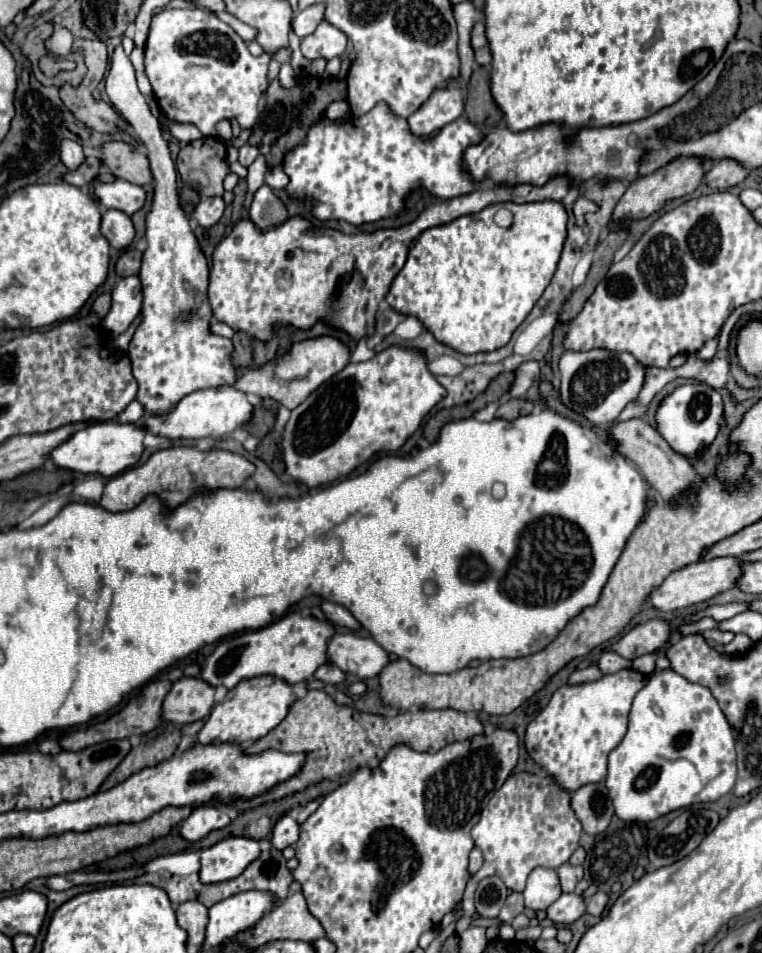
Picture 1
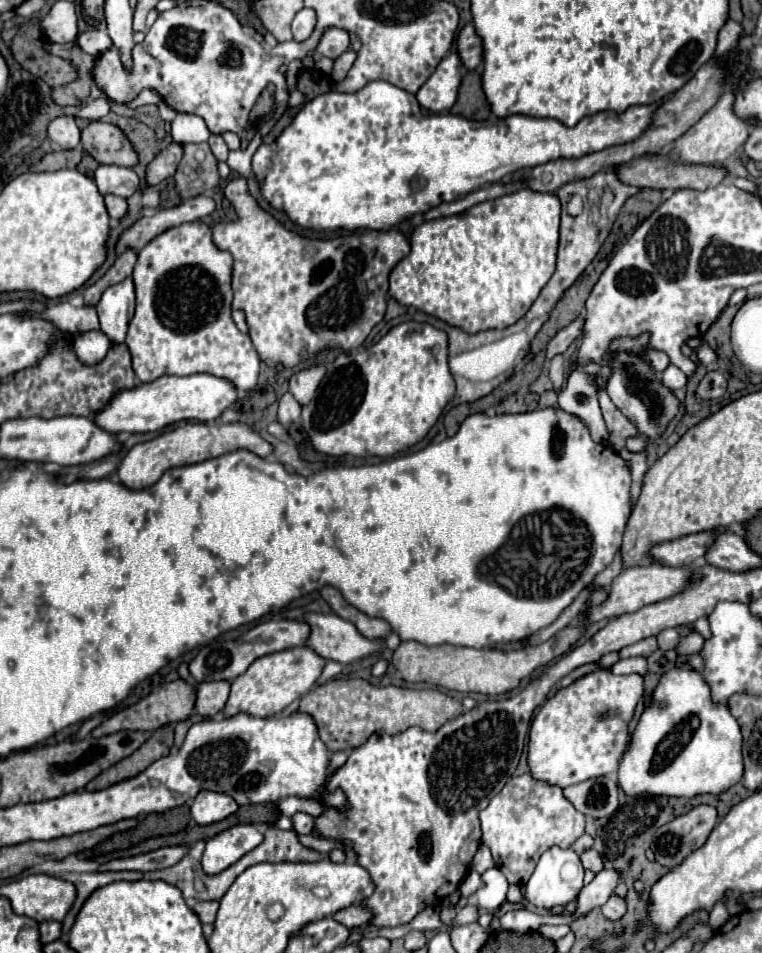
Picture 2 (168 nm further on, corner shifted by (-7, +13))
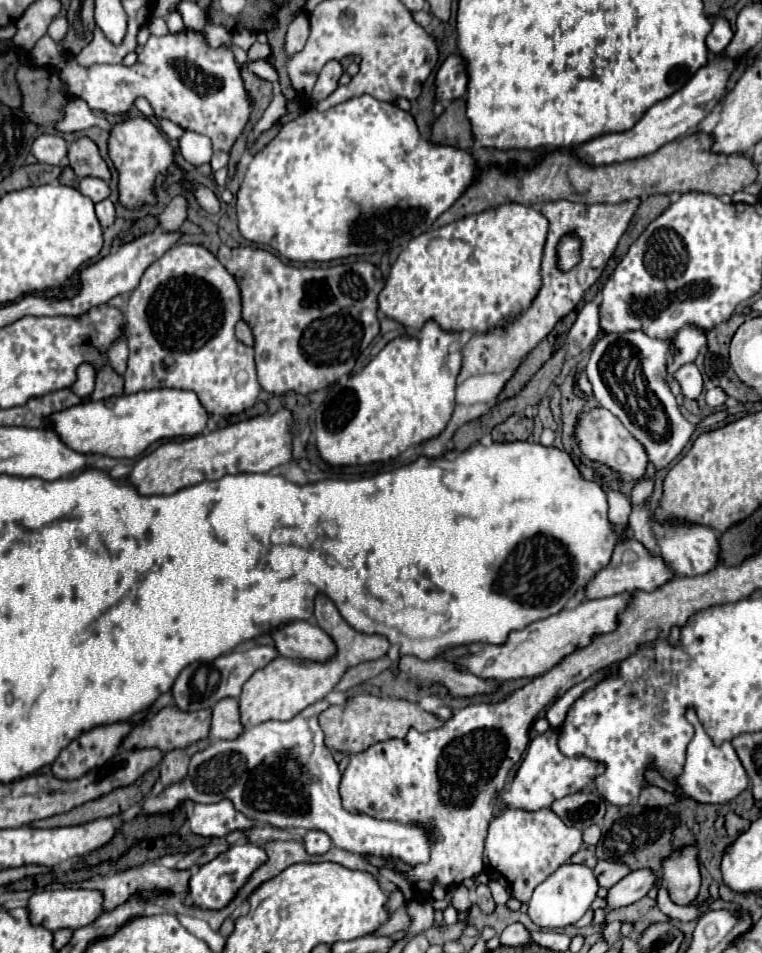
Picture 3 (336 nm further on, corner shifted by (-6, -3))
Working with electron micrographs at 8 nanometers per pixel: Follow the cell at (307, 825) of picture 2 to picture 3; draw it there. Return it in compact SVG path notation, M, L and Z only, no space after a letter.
M309 830L303 836L303 846L305 850L315 856L315 854L325 854L331 848L331 838L325 832L319 830Z

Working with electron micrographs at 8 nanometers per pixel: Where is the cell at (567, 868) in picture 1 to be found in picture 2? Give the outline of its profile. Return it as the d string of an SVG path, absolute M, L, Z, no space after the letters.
M594 848L586 850L586 852L580 856L580 860L582 860L582 864L584 864L584 868L586 868L586 870L592 870L592 872L600 872L600 870L604 868L604 860L602 860L600 852L596 852Z

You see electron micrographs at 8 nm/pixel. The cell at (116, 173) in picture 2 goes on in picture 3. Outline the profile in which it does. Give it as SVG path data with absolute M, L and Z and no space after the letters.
M83 178L79 190L81 190L81 194L89 196L93 202L103 202L111 194L109 184L105 180L101 180L101 178Z

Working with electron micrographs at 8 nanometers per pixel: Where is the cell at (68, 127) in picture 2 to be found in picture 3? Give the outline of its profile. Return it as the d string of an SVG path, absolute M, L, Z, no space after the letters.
M41 134L41 136L33 142L33 154L35 154L35 158L37 158L39 162L57 166L57 164L67 156L67 142L65 142L61 136Z

